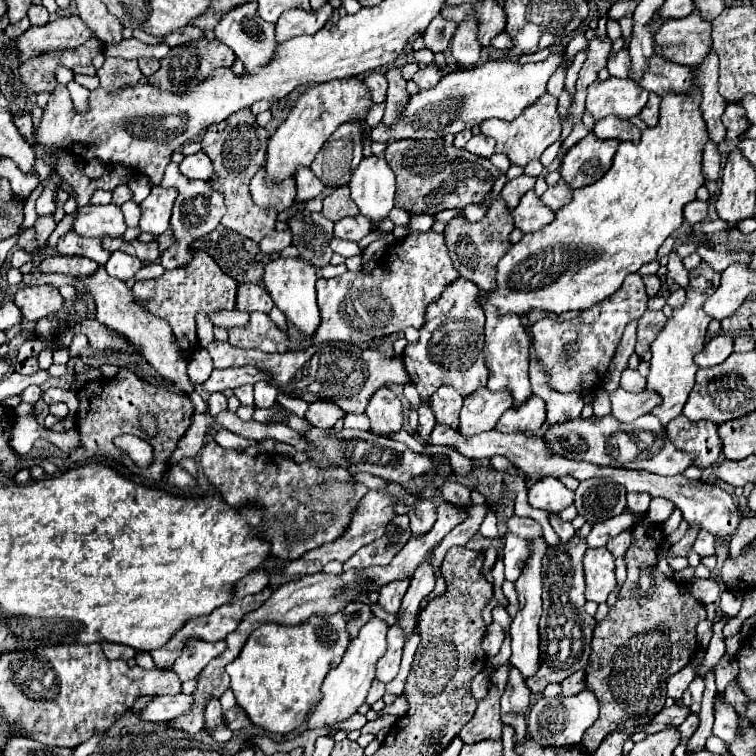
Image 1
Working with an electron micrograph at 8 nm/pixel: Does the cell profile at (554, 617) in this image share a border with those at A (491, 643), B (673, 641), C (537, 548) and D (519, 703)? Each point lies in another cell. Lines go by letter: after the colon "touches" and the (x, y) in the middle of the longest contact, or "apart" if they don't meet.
A: apart
B: touches (590, 646)
C: touches (540, 615)
D: touches (526, 686)

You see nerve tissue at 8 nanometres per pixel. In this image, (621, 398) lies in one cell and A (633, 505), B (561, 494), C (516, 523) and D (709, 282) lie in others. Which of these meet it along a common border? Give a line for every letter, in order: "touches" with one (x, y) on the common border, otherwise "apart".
A: apart
B: apart
C: apart
D: touches (658, 396)

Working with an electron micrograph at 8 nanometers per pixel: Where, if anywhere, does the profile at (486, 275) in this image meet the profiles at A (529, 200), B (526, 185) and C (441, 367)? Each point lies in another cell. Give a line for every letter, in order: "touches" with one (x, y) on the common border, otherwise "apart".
A: touches (512, 218)
B: touches (505, 201)
C: touches (472, 282)

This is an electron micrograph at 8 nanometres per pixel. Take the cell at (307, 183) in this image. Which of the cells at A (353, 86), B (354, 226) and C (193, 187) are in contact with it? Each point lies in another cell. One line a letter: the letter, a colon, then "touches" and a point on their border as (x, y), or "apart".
A: touches (299, 168)
B: apart
C: apart

